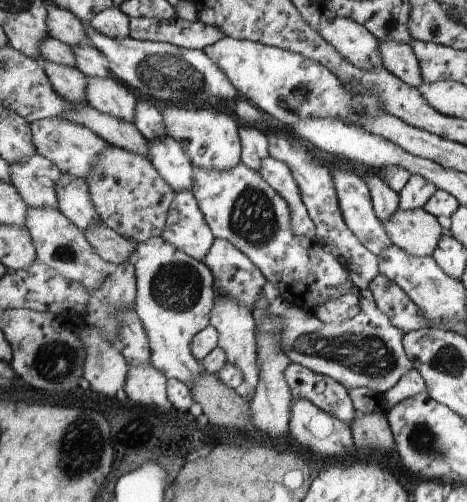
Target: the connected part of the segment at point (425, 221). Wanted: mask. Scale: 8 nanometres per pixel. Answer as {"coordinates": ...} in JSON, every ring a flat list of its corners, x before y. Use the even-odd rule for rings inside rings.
{"coordinates":[[399,207,384,224,394,244,417,257,425,257,435,253,446,232,436,217,424,207,414,210]]}

